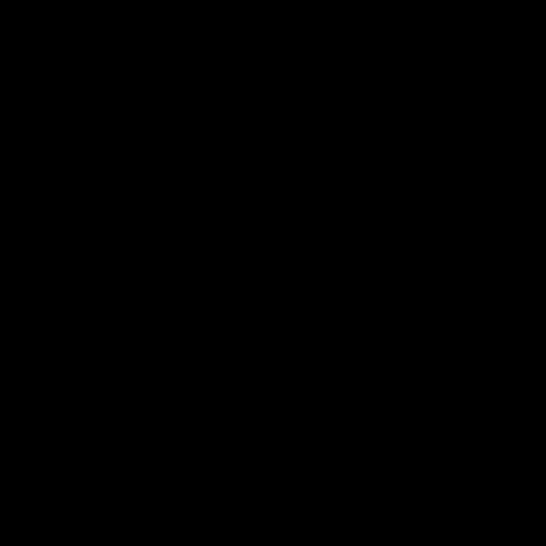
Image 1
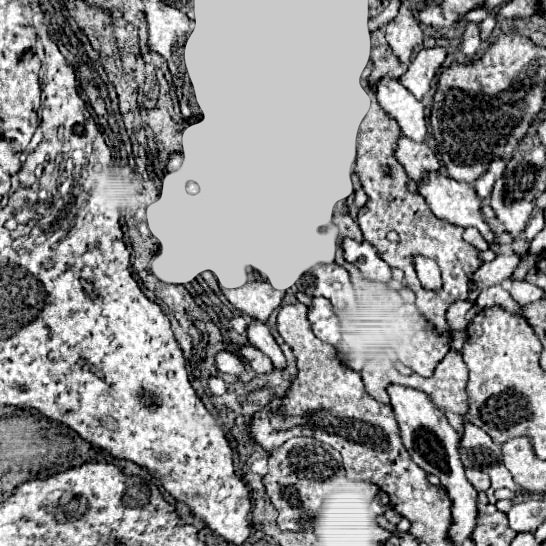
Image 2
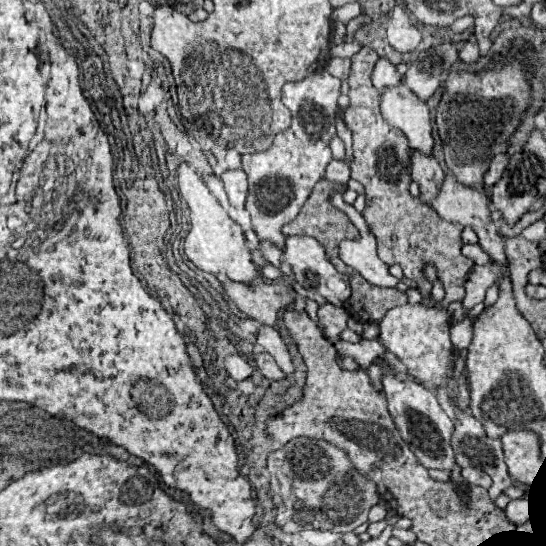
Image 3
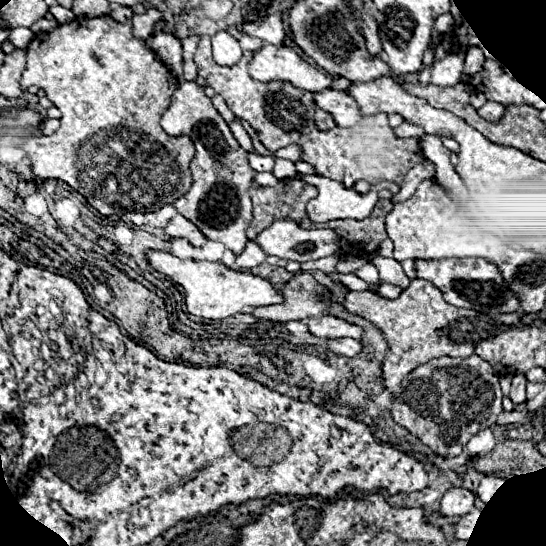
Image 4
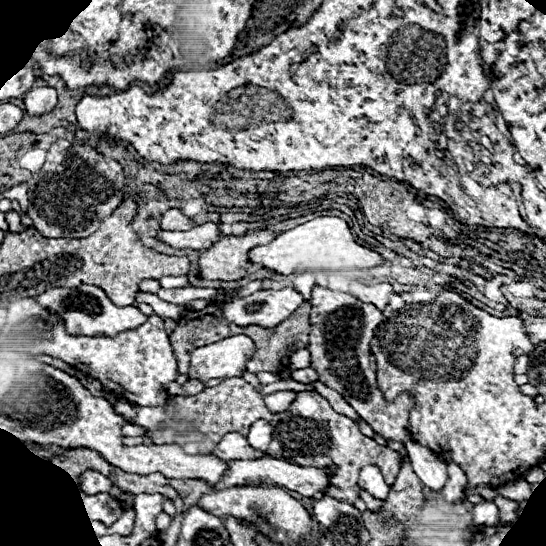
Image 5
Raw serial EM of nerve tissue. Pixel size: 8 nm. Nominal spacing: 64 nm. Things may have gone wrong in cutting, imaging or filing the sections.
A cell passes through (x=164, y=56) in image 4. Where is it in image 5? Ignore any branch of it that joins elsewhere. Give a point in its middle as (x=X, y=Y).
(x=428, y=466)

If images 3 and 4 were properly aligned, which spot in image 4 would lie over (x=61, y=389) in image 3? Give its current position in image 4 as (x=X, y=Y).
(x=188, y=499)

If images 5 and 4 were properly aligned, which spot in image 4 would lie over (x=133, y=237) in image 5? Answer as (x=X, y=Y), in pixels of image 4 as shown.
(x=401, y=340)

